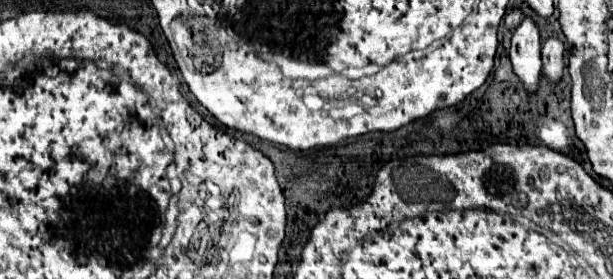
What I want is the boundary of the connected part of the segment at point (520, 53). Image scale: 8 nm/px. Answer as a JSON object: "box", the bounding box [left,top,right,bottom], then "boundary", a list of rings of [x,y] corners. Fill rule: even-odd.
{"box":[509,19,541,95],"boundary":[[[523,19],[523,23],[515,29],[509,57],[515,75],[523,81],[525,91],[535,95],[541,77],[541,39],[539,29],[531,19]]]}

